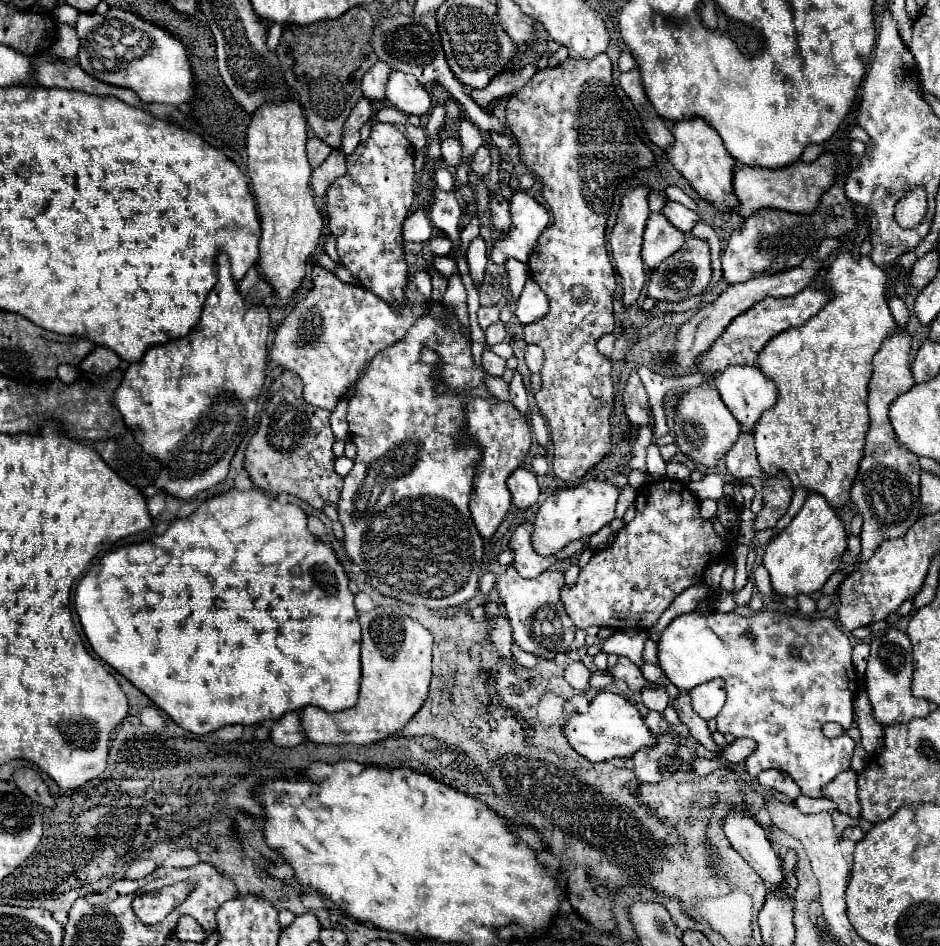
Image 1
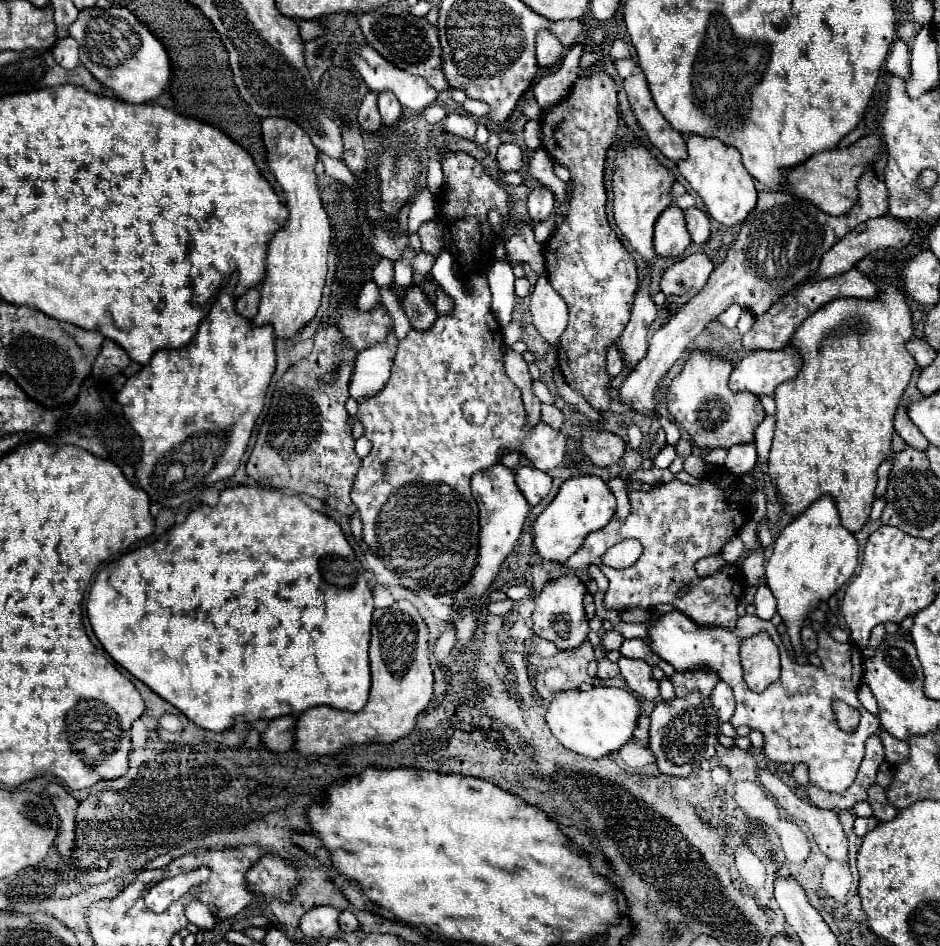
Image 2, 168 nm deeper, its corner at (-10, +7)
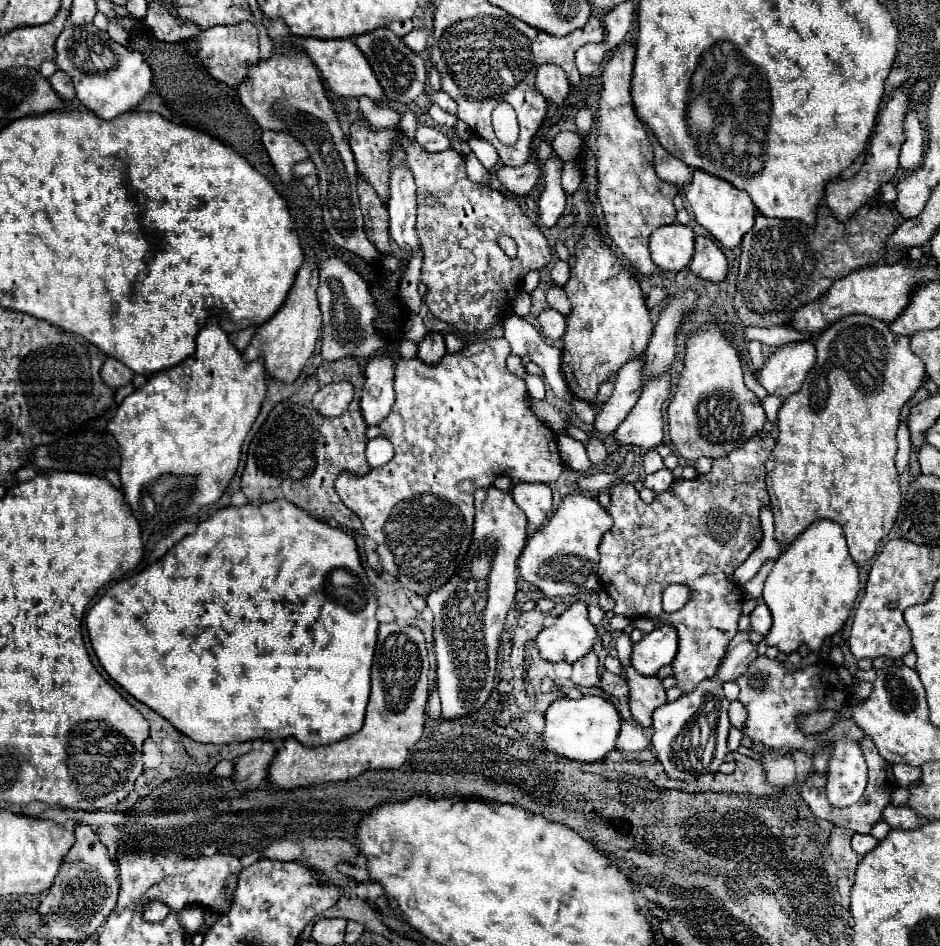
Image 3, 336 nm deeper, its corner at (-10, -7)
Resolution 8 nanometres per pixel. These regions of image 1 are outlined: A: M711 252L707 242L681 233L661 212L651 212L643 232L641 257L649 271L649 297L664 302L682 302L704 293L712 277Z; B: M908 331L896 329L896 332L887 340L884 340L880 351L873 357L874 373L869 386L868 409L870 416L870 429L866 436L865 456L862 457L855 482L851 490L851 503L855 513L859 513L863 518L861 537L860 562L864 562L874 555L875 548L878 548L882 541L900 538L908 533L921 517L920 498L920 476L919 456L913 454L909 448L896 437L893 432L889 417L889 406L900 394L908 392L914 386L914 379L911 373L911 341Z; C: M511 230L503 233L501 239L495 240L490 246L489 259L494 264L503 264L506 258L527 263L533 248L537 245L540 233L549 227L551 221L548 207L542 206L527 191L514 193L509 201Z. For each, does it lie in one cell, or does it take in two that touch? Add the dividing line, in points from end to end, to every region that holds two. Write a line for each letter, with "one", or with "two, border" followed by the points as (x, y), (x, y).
A: two, border (686, 234), (682, 245), (649, 272)
B: one
C: one

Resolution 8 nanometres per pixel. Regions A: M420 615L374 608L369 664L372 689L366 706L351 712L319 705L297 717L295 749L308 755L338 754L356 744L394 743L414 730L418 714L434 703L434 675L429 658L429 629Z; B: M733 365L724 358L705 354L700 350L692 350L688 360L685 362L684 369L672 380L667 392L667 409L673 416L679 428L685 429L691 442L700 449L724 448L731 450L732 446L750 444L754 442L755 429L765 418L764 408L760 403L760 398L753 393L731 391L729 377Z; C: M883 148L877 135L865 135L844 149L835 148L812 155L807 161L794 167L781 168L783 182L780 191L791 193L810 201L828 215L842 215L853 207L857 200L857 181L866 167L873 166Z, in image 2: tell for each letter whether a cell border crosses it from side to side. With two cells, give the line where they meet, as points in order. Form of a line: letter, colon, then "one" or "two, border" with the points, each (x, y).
A: one
B: one
C: one

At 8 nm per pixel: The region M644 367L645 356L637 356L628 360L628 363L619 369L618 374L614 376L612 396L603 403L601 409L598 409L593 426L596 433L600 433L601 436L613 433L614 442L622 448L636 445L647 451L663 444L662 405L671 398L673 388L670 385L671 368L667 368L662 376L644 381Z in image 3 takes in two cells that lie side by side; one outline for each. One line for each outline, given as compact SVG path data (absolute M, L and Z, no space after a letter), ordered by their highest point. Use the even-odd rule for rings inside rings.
M637 356L628 360L615 374L612 396L598 409L593 422L596 433L601 436L614 433L636 405L644 386L644 367L645 356Z
M667 368L662 376L655 379L644 381L642 393L636 405L630 410L624 421L621 421L616 431L614 431L614 442L616 445L626 448L628 445L636 445L643 448L643 451L655 449L658 445L663 444L664 422L662 416L662 405L668 402L672 396L673 388L671 387L671 368Z

